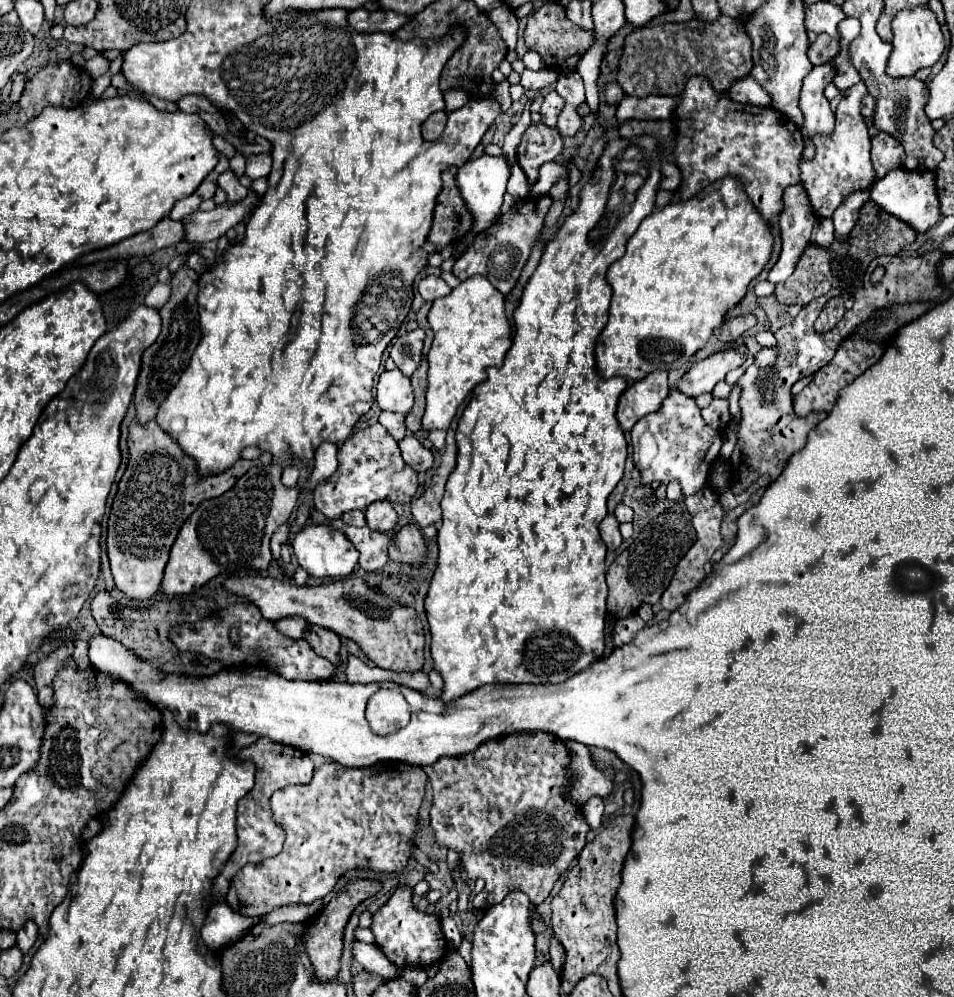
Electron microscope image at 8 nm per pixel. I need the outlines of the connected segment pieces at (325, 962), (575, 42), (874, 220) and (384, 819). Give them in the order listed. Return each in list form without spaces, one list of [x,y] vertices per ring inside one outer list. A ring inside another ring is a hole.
[[[369,879],[349,881],[341,891],[335,893],[335,897],[325,905],[323,913],[317,915],[315,921],[311,923],[309,933],[305,935],[305,945],[307,945],[307,953],[311,957],[311,963],[315,967],[315,973],[323,981],[331,981],[339,973],[341,953],[343,953],[343,933],[345,933],[345,925],[347,925],[351,913],[355,911],[355,907],[361,901],[365,901],[367,897],[373,897],[379,889],[381,889],[381,883],[379,881],[369,881]]]
[[[545,1],[539,9],[531,11],[527,17],[527,29],[525,29],[525,45],[527,49],[541,55],[547,69],[553,71],[575,71],[577,61],[583,57],[583,53],[591,47],[593,33],[589,29],[581,29],[579,25],[573,25],[573,21],[567,19],[565,9],[561,3]]]
[[[867,201],[861,209],[861,217],[859,217],[859,223],[853,231],[853,237],[847,241],[847,243],[833,243],[829,249],[823,249],[819,245],[809,245],[805,249],[805,253],[801,255],[793,275],[785,281],[785,283],[779,283],[777,289],[775,289],[775,297],[779,303],[797,303],[797,305],[807,305],[809,301],[821,297],[821,295],[827,295],[831,289],[841,289],[841,291],[847,291],[847,293],[853,293],[853,289],[861,287],[863,285],[863,275],[869,267],[869,263],[875,259],[875,257],[881,257],[881,255],[897,255],[905,245],[913,243],[915,241],[915,231],[913,227],[909,227],[905,221],[889,215],[887,211],[883,211],[879,205],[875,205],[873,201]]]
[[[325,763],[313,773],[309,785],[289,785],[279,789],[271,797],[271,809],[277,823],[287,833],[283,851],[277,857],[265,859],[261,863],[245,865],[231,881],[227,891],[227,903],[233,911],[247,917],[265,917],[277,907],[301,903],[309,905],[317,899],[323,899],[333,891],[337,879],[351,869],[373,869],[373,871],[401,871],[407,865],[411,853],[417,861],[437,873],[433,861],[413,847],[413,837],[417,831],[417,813],[425,795],[427,775],[421,767],[405,763],[379,763],[365,769],[349,769],[339,763]]]

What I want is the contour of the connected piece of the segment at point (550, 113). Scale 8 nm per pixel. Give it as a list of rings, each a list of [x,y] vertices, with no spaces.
[[[549,91],[545,95],[545,101],[543,101],[541,111],[539,111],[541,113],[541,123],[547,125],[547,127],[555,127],[557,125],[557,117],[559,117],[563,105],[565,105],[565,101],[561,101],[559,93],[557,91]]]

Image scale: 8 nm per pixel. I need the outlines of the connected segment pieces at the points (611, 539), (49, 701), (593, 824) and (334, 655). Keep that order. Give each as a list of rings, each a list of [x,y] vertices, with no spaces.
[[[607,515],[607,517],[601,521],[599,531],[601,531],[601,539],[603,539],[603,543],[607,545],[609,551],[613,551],[613,549],[617,549],[617,547],[621,545],[623,537],[621,537],[621,533],[619,533],[619,521],[617,521],[613,515]]]
[[[67,641],[35,665],[33,677],[35,677],[35,685],[37,685],[37,697],[43,707],[53,705],[53,685],[51,685],[53,677],[65,665],[65,659],[71,657],[71,653],[73,653],[73,643]]]
[[[591,797],[583,805],[583,815],[589,823],[591,829],[597,829],[601,825],[601,815],[603,815],[603,799],[601,797]]]
[[[313,625],[307,631],[307,643],[313,647],[313,651],[325,659],[329,659],[333,665],[341,665],[341,639],[337,633]]]

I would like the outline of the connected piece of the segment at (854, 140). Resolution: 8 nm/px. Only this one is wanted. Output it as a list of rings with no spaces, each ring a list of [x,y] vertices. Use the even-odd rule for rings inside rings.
[[[863,81],[853,85],[847,93],[845,99],[837,107],[837,121],[835,121],[835,131],[831,137],[815,137],[813,143],[817,147],[817,155],[813,161],[801,163],[801,185],[805,187],[813,213],[817,217],[833,217],[833,211],[855,191],[867,191],[871,189],[875,181],[875,173],[871,167],[869,159],[869,149],[871,149],[871,139],[867,133],[865,119],[861,117],[861,97],[867,95],[867,87]]]

